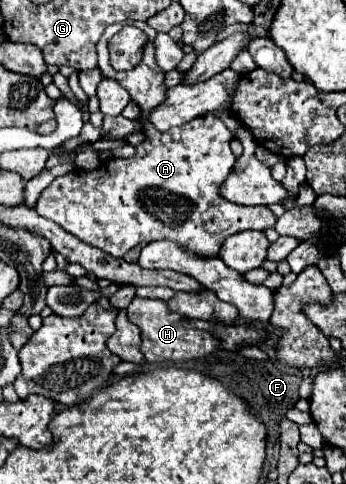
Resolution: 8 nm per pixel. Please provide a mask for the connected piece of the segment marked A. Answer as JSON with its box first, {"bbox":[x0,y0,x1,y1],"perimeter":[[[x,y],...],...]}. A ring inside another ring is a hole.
{"bbox":[36,112,276,257],"perimeter":[[[209,112],[184,125],[182,129],[170,129],[164,133],[156,131],[152,125],[144,131],[146,141],[138,145],[138,155],[128,159],[110,159],[104,161],[94,171],[74,169],[62,177],[56,177],[40,195],[36,203],[38,215],[58,223],[64,231],[76,235],[80,241],[98,247],[114,257],[122,257],[126,251],[140,243],[149,243],[156,239],[174,241],[192,255],[200,257],[218,257],[222,243],[240,231],[256,229],[264,231],[276,225],[276,217],[268,207],[242,207],[230,203],[218,195],[222,183],[232,171],[236,157],[230,151],[232,133],[224,123]]]}

